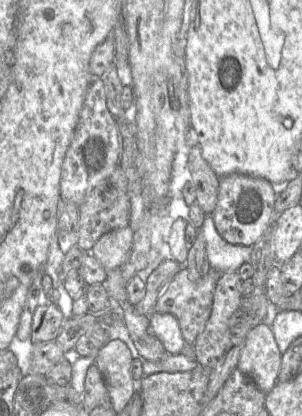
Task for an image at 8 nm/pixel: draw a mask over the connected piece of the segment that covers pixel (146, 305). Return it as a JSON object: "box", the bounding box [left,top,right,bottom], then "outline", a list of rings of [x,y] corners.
{"box":[135,259,180,315],"outline":[[[173,259],[163,261],[148,277],[144,298],[135,305],[135,309],[142,315],[150,315],[154,311],[156,301],[168,283],[180,271],[180,265]]]}

